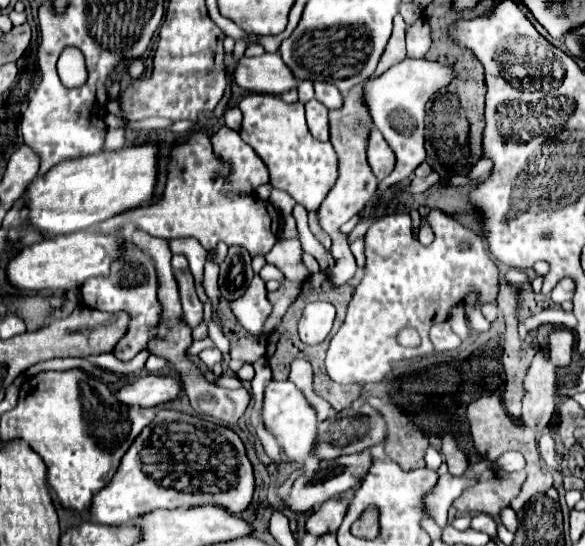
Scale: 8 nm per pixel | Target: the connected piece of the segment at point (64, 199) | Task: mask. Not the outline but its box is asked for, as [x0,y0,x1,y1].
[28,141,160,239]

